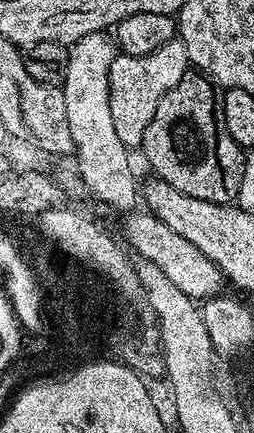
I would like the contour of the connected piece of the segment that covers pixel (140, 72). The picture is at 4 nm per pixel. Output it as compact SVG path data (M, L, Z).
M179 38L166 42L166 46L158 46L158 50L150 54L117 54L110 66L110 114L114 114L114 130L118 130L118 138L122 138L128 149L136 150L143 145L146 126L150 126L158 102L162 102L166 90L174 90L174 86L182 82L189 70L186 46Z

